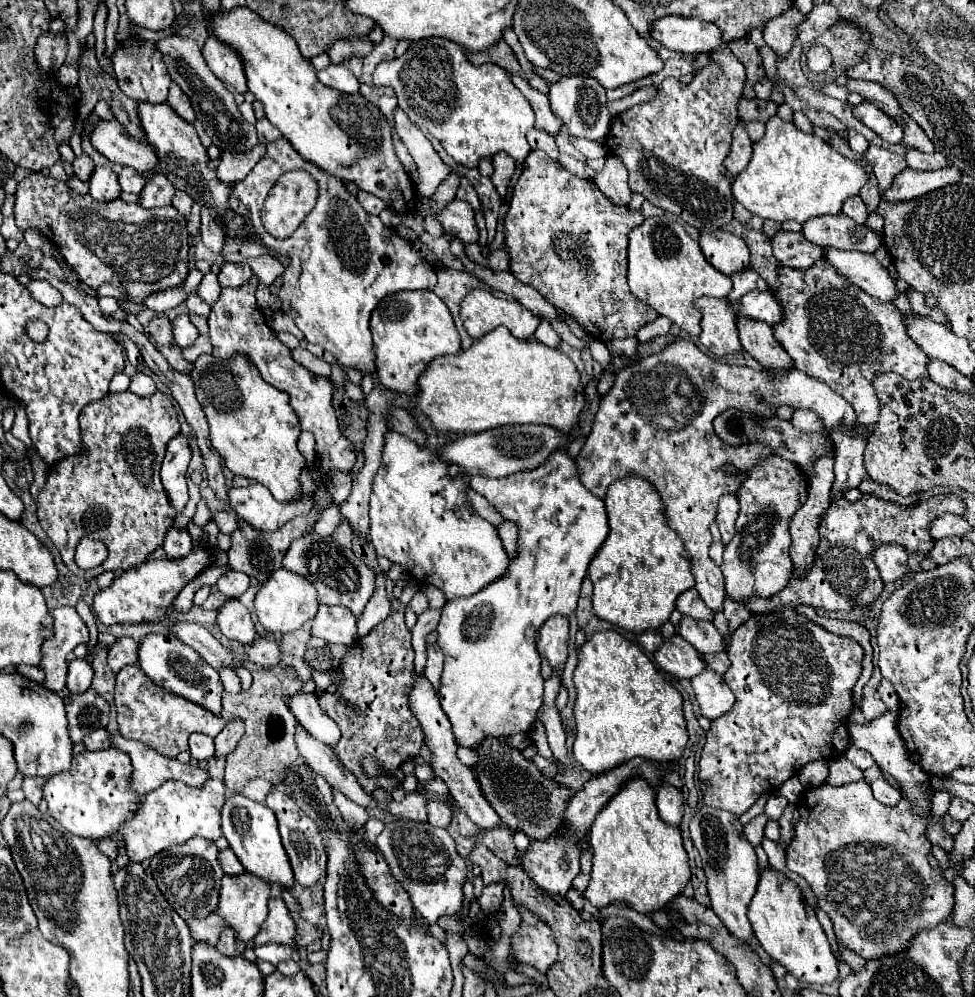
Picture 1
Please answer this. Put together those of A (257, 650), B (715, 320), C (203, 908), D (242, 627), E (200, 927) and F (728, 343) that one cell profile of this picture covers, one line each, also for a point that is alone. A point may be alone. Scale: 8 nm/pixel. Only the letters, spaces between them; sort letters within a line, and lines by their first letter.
A
B F
C
D
E

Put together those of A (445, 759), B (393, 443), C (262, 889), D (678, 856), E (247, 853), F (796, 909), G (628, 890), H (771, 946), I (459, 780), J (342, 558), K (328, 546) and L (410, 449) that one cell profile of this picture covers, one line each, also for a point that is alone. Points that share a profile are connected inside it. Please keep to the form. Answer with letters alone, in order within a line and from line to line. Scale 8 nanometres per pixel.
A I
B L
C
D G
E
F H
J K

